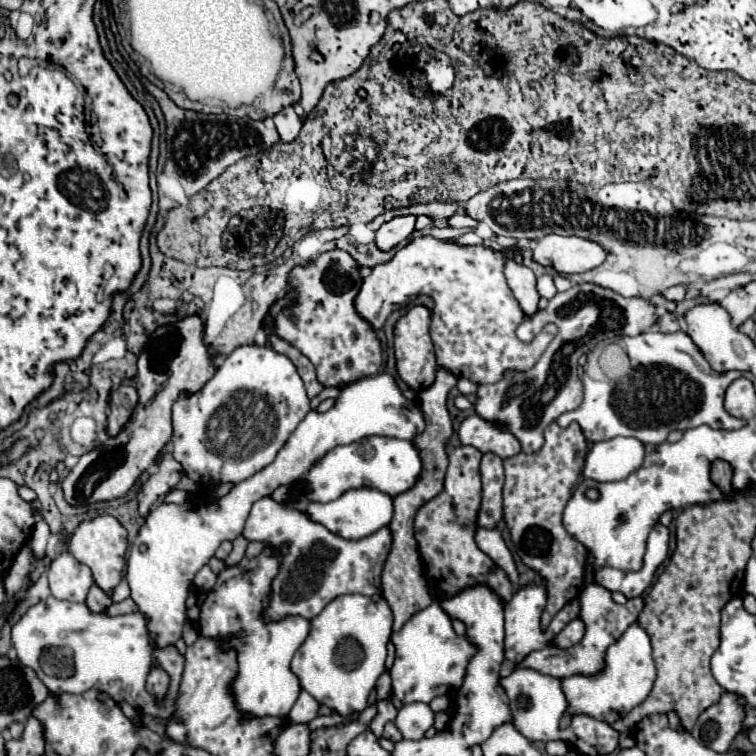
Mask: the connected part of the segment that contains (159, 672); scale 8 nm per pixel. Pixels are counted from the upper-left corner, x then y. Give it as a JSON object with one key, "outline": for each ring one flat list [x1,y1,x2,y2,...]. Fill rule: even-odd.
{"outline":[[153,667,147,675,147,689,161,699,165,695,167,687,169,687,169,675,161,667]]}

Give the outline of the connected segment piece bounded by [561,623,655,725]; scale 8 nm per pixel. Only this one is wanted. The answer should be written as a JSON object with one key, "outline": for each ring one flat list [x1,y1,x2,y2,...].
{"outline":[[633,623,613,645,605,651,605,667,595,675,571,675,561,679,561,689,567,697,567,711,563,725,571,723,573,715,589,715,607,723,621,719,633,707,645,701,655,683,655,661,651,655,651,639,647,633]]}

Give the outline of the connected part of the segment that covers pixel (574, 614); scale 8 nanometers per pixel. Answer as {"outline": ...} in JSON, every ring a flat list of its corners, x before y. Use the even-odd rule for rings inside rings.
{"outline":[[533,585,533,587,523,587,519,589,513,599,505,605,505,661,501,665,501,677,507,677,511,675,519,663,531,653,531,651,537,651,537,649,543,649,547,645,551,645,553,637,573,619,579,617,579,601,573,599,571,603,567,603,567,607,561,609,561,613,557,613,547,631,541,629,541,613,543,613,543,607,545,607,545,601,547,601,547,591,545,591,545,585]]}

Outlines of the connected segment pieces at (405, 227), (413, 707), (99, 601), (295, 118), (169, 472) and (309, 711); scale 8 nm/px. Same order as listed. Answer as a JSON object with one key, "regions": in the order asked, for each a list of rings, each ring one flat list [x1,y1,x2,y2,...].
{"regions":[[[401,215,401,217,393,217,391,221,383,223,375,237,377,247,383,251,389,251,391,247,407,239,411,231,415,229,415,221,417,221,417,215]],[[427,703,403,705,395,717,397,729,405,739,421,739,429,727,433,727,433,711]],[[93,583,87,595,87,607,91,607,91,611,95,613,103,613,111,603,113,603,111,597,97,583]],[[291,105,283,107,277,115,273,115,273,121,275,121,275,127,277,127,283,143,291,143,299,135,301,125,303,125,301,117,295,113,295,109]],[[165,453,159,461,159,471,147,479,143,491,139,493,139,513,147,517,151,505,161,497,167,495,181,479,183,467,173,459,171,453]],[[301,691,297,703,289,711,289,719,291,723,309,723,317,717,317,711,319,711,319,701,311,697,307,691]]]}

